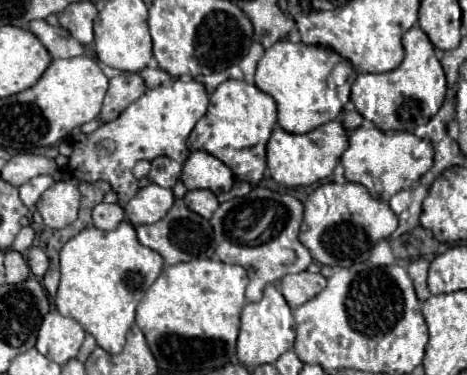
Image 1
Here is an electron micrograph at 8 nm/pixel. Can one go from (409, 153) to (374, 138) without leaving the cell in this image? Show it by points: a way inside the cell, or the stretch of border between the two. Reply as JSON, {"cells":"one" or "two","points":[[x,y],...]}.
{"cells":"one","points":[[382,154]]}

